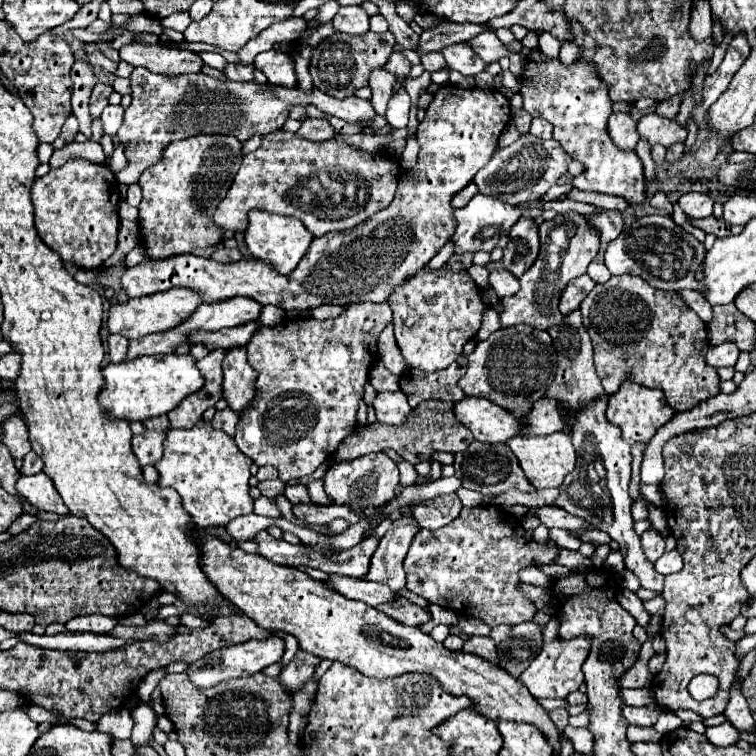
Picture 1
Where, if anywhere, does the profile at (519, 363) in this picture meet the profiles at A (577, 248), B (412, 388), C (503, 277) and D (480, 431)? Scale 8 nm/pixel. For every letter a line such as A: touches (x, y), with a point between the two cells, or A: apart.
A: touches (525, 326)
B: touches (461, 377)
C: apart
D: touches (495, 403)

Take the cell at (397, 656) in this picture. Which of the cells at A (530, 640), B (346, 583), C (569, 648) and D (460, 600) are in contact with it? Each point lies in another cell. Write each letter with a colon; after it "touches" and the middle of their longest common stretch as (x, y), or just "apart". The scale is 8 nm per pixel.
A: touches (506, 671)
B: touches (347, 597)
C: touches (526, 689)
D: apart

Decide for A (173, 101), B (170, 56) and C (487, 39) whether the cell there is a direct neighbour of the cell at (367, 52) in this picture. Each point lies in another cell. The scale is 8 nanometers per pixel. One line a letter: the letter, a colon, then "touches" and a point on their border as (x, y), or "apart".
A: touches (333, 97)
B: apart
C: apart

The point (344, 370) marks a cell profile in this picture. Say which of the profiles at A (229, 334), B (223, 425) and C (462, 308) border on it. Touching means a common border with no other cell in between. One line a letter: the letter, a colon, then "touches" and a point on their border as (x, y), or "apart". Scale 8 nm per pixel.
A: touches (254, 335)
B: touches (237, 425)
C: touches (390, 310)

